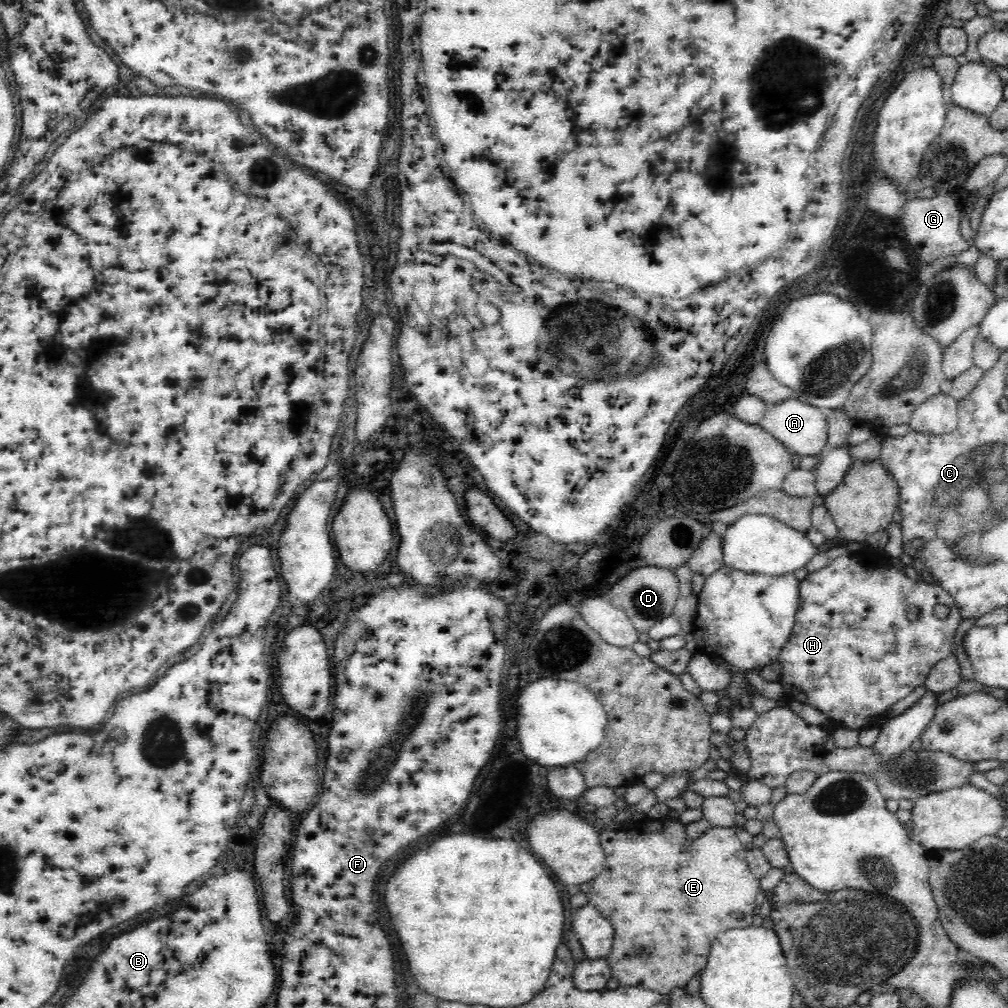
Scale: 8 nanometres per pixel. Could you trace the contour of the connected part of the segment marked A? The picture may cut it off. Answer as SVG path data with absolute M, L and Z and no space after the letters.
M798 398L796 400L784 400L784 402L776 403L774 406L767 406L760 426L770 436L774 436L774 439L778 440L792 454L818 457L827 449L825 411L802 402Z

